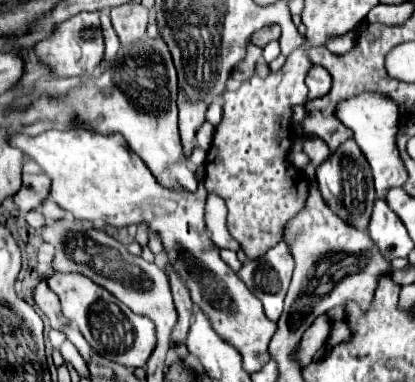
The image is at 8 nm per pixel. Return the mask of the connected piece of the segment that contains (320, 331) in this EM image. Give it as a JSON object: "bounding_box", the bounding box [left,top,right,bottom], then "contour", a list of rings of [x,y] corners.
{"bounding_box":[298,316,330,366],"contour":[[[318,316],[310,328],[304,332],[302,340],[300,340],[300,346],[298,346],[298,362],[300,366],[308,366],[312,362],[312,356],[322,350],[326,338],[328,338],[328,332],[330,332],[330,320],[328,316]]]}

